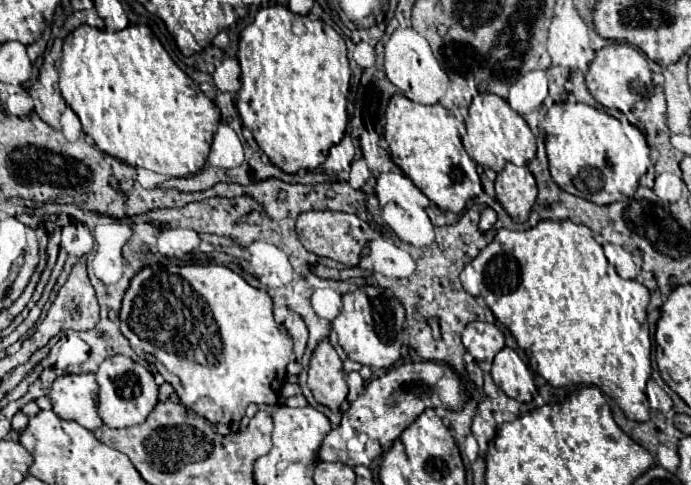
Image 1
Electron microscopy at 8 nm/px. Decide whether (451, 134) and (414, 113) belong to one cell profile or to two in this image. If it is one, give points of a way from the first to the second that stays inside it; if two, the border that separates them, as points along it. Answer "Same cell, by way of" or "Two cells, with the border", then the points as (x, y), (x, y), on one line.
Same cell, by way of (430, 128)

